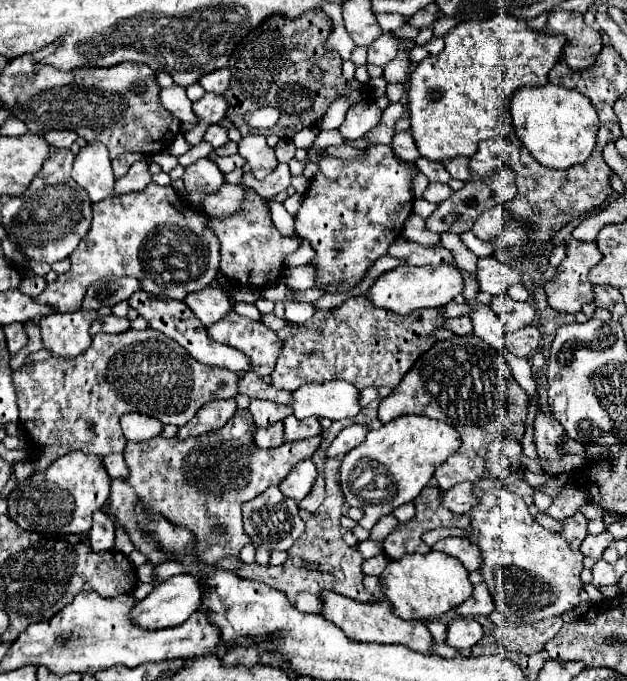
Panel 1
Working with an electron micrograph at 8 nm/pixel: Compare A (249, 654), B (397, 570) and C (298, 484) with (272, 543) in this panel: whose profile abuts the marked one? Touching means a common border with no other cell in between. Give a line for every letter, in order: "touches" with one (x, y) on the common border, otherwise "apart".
A: apart
B: apart
C: touches (287, 496)

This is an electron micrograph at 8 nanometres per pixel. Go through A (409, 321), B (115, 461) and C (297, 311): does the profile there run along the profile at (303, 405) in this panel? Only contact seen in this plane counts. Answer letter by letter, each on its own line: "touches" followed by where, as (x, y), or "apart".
A: touches (329, 380)
B: apart
C: apart

